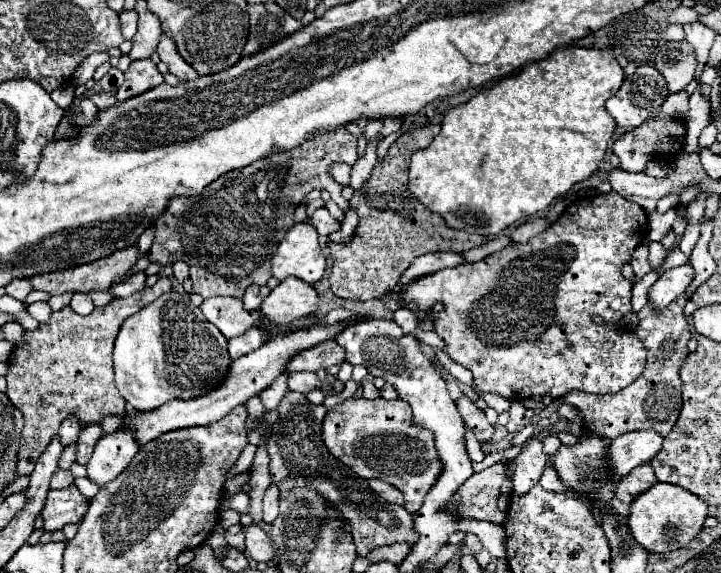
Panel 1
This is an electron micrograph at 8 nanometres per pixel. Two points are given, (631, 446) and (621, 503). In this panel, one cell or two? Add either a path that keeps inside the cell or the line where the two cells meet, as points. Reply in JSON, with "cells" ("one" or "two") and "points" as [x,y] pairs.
{"cells":"two","points":[[617,481],[620,481],[621,477],[627,476],[631,471],[633,471],[634,468],[637,468],[642,464],[650,463]]}

